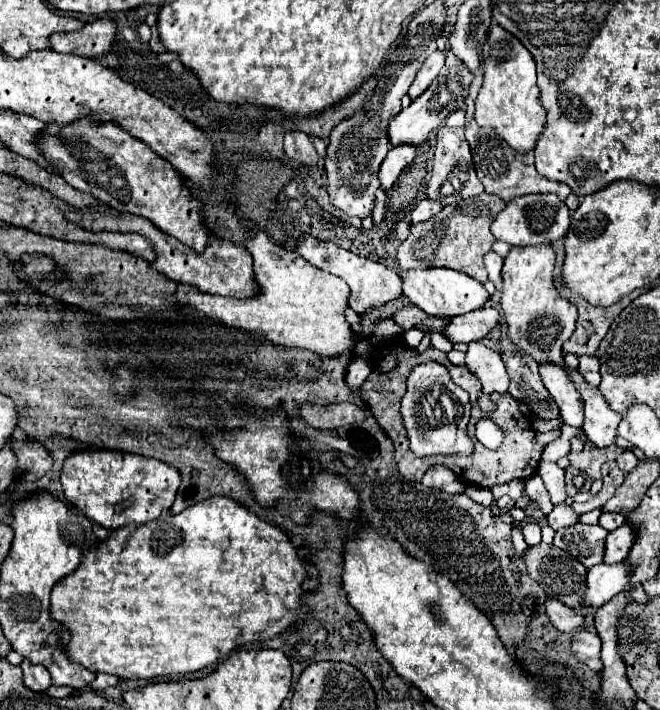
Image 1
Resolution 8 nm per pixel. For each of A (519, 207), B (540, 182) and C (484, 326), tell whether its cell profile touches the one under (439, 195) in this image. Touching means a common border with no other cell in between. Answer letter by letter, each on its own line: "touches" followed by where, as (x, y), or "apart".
A: apart
B: touches (472, 159)
C: apart

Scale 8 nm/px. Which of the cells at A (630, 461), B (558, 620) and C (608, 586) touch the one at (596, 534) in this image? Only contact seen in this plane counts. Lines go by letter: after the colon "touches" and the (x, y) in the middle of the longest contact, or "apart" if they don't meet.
A: apart
B: apart
C: touches (594, 565)

